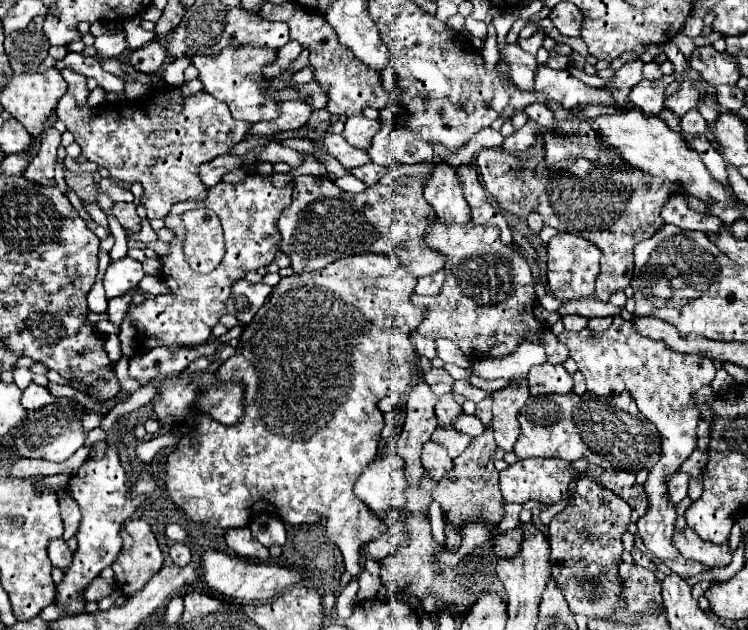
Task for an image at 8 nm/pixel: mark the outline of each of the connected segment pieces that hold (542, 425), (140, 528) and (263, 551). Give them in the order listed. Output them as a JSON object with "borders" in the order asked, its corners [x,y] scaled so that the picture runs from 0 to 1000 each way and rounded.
{"borders":[[[[789,622],[773,629],[738,625],[709,629],[706,641],[693,657],[695,692],[687,705],[687,721],[701,730],[711,724],[775,730],[783,727],[807,746],[840,746],[853,749],[872,743],[882,727],[882,698],[877,698],[877,679],[856,660],[856,651],[842,629],[826,629],[824,635],[802,635]]],[[[176,822],[166,832],[166,841],[176,851],[179,863],[174,873],[163,873],[150,895],[155,930],[176,946],[193,933],[193,927],[217,902],[217,876],[209,851],[190,822]]],[[[332,838],[302,841],[299,857],[302,857],[305,870],[313,873],[324,886],[340,886],[340,889],[348,889],[348,892],[356,892],[361,886],[358,870],[350,867],[348,860],[342,860],[342,854],[334,848]]]]}

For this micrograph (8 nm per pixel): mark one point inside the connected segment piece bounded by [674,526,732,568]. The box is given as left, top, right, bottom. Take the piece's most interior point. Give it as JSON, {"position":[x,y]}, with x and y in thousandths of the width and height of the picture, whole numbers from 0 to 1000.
{"position":[922,865]}

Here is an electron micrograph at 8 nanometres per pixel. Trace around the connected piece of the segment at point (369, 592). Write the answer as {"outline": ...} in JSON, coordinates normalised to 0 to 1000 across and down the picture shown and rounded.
{"outline":[[[487,905],[481,914],[479,914],[479,943],[476,943],[476,952],[479,956],[487,956],[487,952],[500,952],[503,943],[505,943],[505,933],[508,933],[508,917],[505,914],[497,914],[492,905]]]}

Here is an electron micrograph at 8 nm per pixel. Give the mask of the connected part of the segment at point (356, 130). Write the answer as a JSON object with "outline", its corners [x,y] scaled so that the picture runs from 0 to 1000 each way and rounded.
{"outline":[[[476,181],[468,184],[460,197],[460,219],[473,232],[473,235],[484,235],[492,238],[497,232],[497,219],[500,213],[508,206],[508,194],[505,190],[492,190],[487,181]]]}

